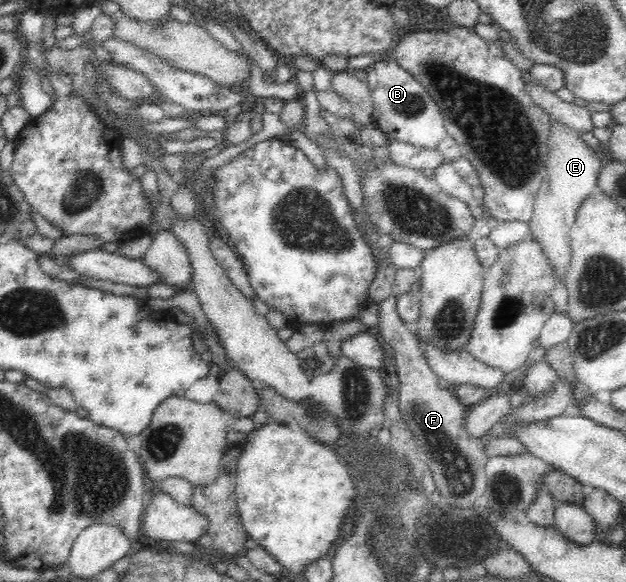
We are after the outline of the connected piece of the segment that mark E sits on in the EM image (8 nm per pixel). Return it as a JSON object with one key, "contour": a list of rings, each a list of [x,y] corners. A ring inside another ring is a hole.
{"contour":[[[552,120],[551,136],[549,136],[549,152],[547,157],[547,170],[541,183],[539,192],[535,197],[534,211],[530,220],[529,235],[539,243],[549,265],[553,269],[554,278],[567,282],[567,271],[571,262],[571,247],[569,237],[573,228],[576,210],[581,202],[594,192],[597,187],[601,160],[594,150],[581,142],[579,134],[565,127],[561,121]]]}

